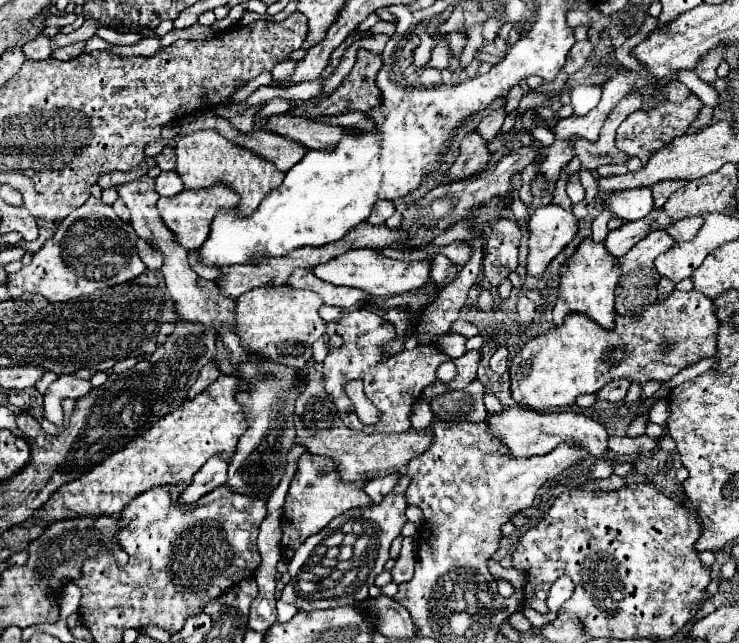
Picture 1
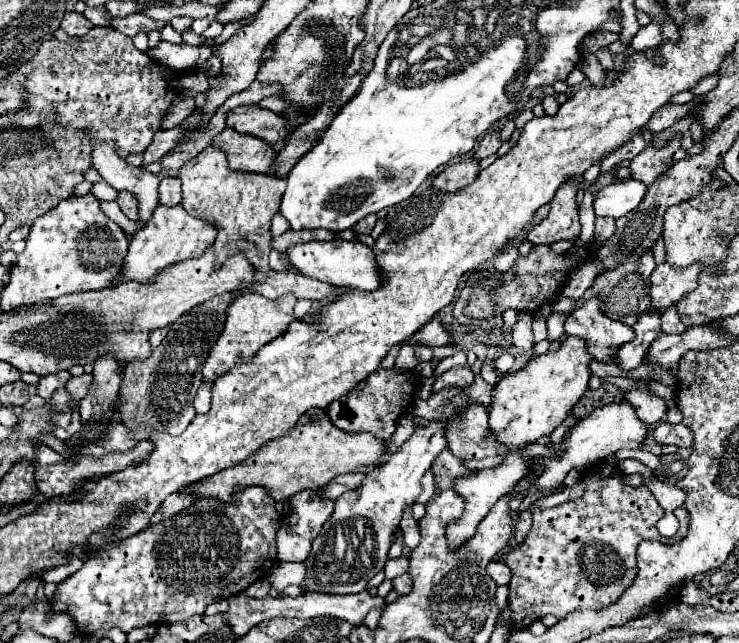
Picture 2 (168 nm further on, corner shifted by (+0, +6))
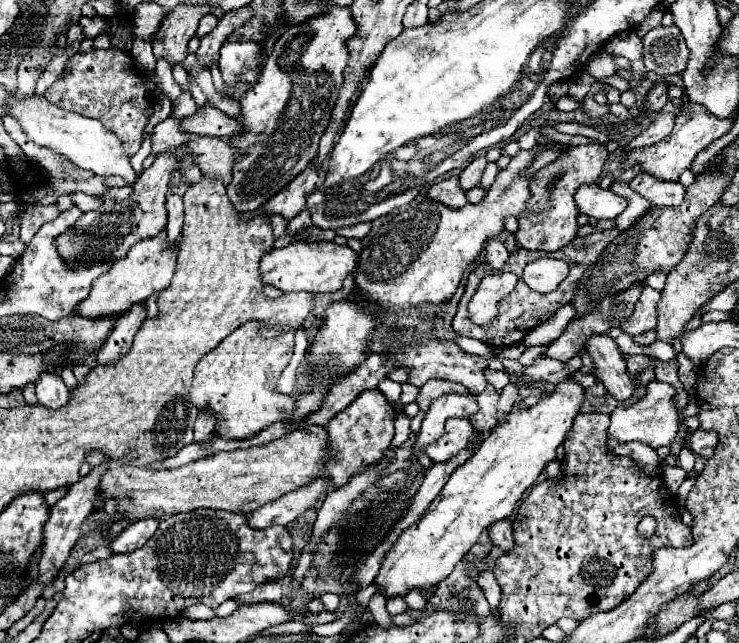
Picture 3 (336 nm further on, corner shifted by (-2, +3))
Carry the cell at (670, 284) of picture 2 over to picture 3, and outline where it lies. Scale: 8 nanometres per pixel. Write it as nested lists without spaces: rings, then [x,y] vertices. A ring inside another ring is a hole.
[[[644,287],[638,303],[636,303],[636,309],[632,313],[630,319],[624,321],[622,325],[622,331],[628,333],[630,337],[638,335],[638,333],[644,333],[644,331],[650,331],[650,329],[656,329],[656,321],[658,321],[658,313],[656,313],[656,305],[660,301],[660,291],[656,289],[650,289],[650,287]]]

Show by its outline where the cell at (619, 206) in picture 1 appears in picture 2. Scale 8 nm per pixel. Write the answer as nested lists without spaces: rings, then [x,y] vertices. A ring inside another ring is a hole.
[[[620,180],[616,184],[610,184],[606,188],[600,188],[594,194],[594,212],[598,216],[610,216],[620,218],[634,210],[638,202],[644,198],[646,186],[638,180]]]

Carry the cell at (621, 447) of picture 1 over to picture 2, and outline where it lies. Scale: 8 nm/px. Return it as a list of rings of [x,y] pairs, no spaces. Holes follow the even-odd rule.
[[[660,422],[654,430],[652,436],[660,444],[674,444],[678,448],[690,448],[694,446],[694,436],[688,426],[684,424],[664,424]]]

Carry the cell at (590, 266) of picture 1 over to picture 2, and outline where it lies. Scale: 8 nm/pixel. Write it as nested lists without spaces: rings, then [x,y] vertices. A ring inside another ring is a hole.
[[[594,298],[592,302],[586,302],[578,310],[574,310],[566,318],[564,330],[570,336],[582,338],[594,360],[612,364],[618,348],[634,340],[634,332],[630,326],[606,318],[600,312],[598,304],[598,298]]]

